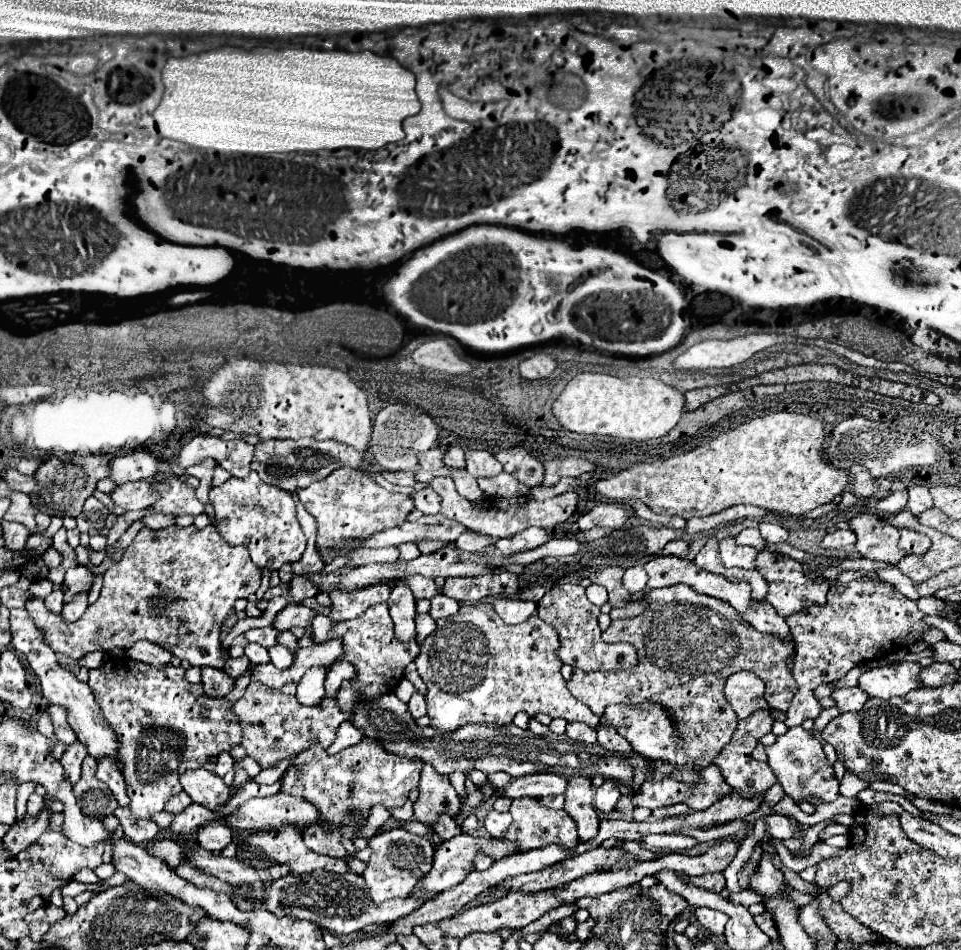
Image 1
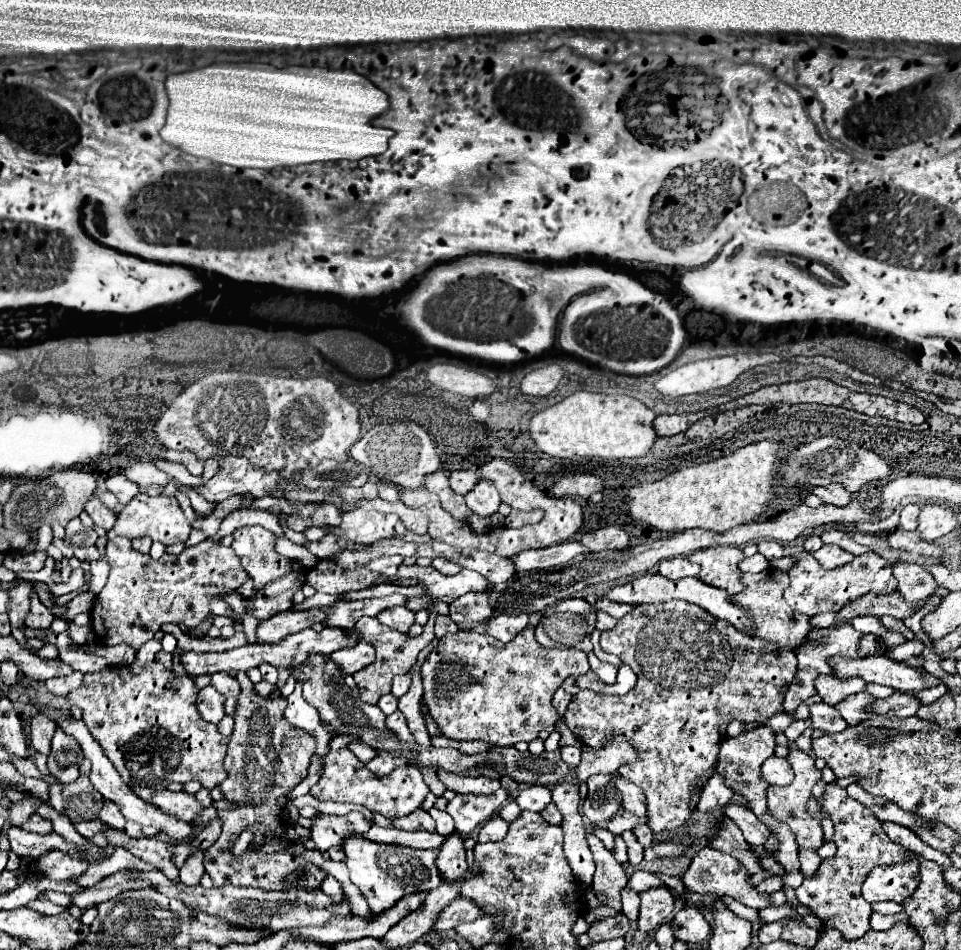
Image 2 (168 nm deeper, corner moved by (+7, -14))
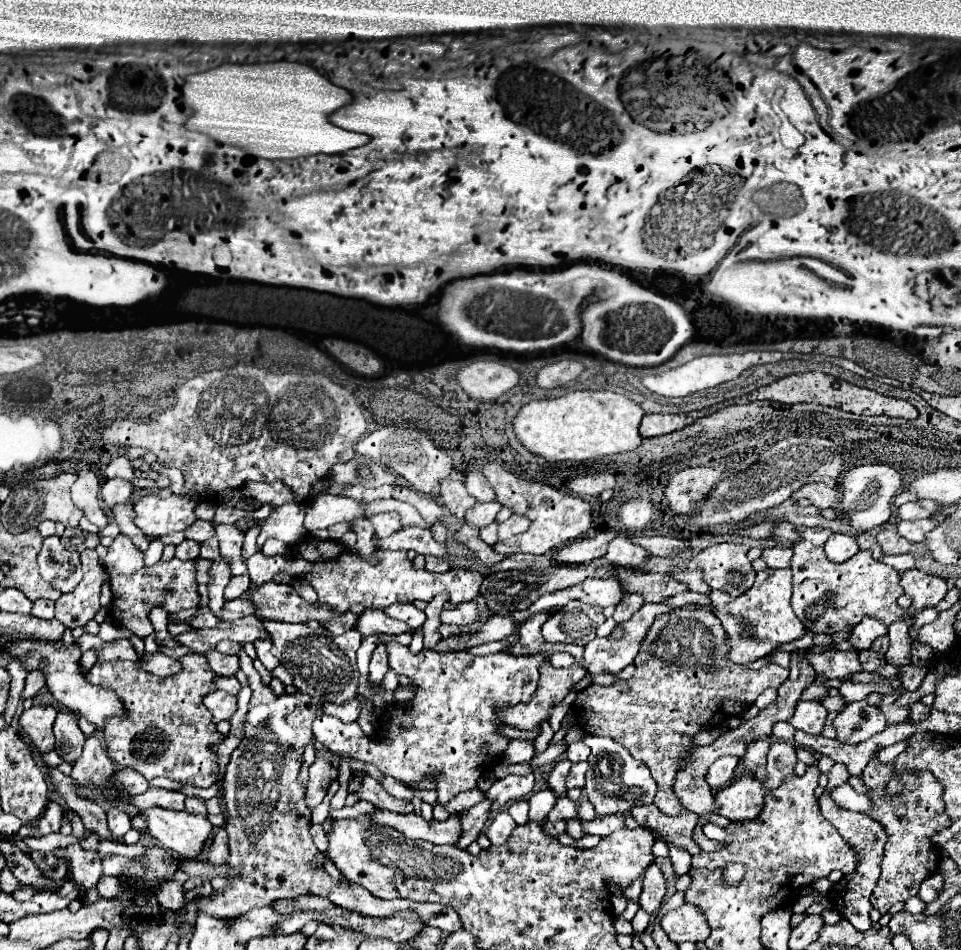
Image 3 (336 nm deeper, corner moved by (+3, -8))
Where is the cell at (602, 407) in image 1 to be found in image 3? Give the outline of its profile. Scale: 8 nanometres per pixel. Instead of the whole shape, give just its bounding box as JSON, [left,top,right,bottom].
[514,390,644,462]

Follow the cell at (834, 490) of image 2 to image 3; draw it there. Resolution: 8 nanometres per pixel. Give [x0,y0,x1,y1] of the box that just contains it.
[792,484,840,510]

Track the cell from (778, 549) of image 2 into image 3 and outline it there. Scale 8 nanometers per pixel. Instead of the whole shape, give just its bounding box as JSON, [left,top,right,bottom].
[762,546,792,568]

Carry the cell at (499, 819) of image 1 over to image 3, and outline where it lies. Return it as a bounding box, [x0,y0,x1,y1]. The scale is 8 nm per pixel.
[486,810,516,844]

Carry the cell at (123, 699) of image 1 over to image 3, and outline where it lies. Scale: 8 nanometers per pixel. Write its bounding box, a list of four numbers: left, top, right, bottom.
[86,654,224,788]

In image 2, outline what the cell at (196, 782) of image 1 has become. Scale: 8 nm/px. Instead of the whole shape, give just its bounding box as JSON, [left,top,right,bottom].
[150,790,202,822]

